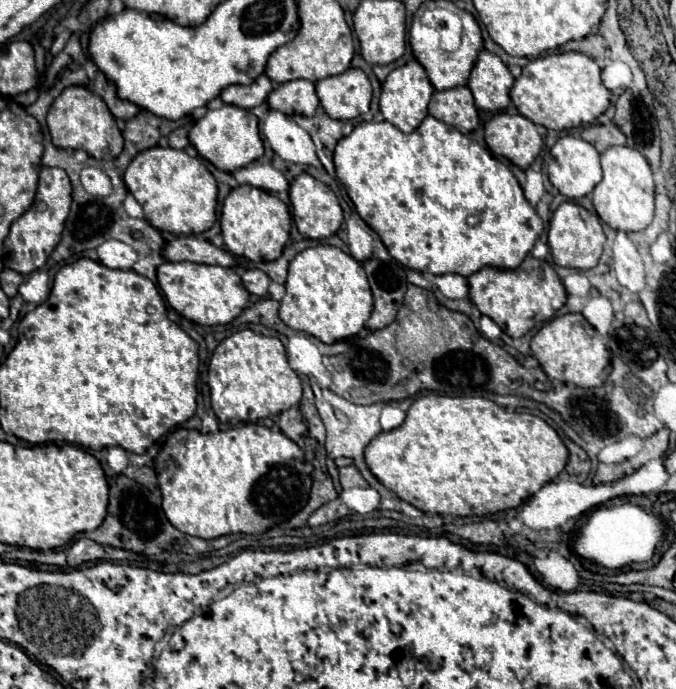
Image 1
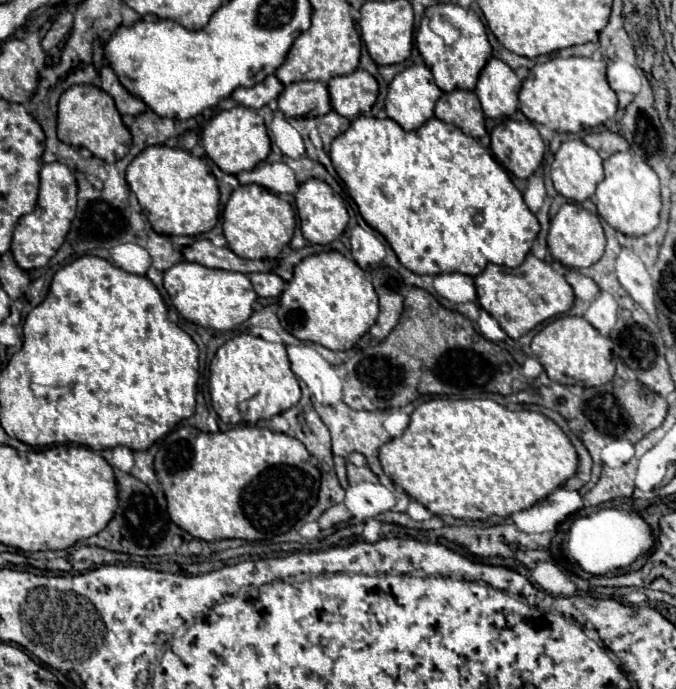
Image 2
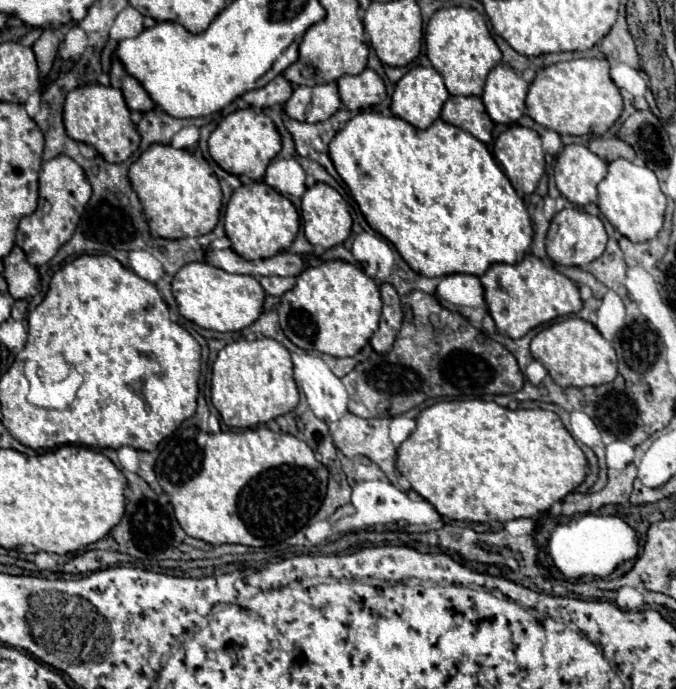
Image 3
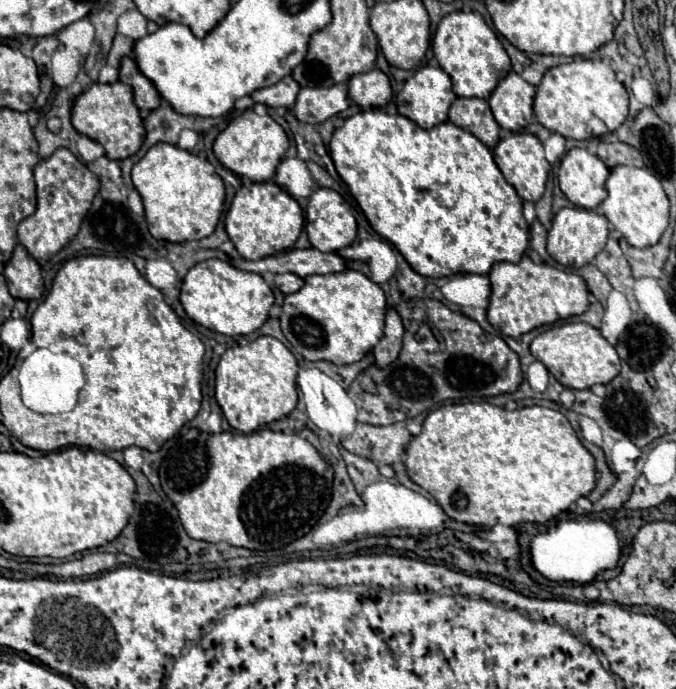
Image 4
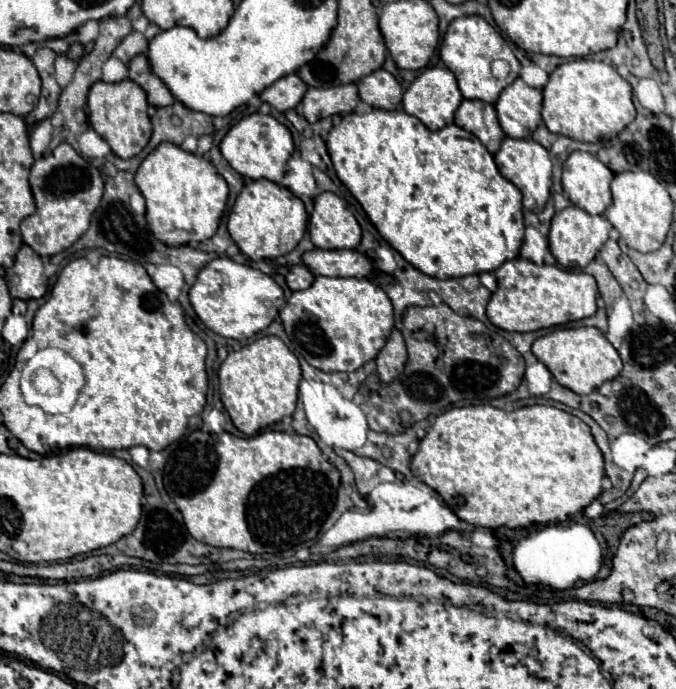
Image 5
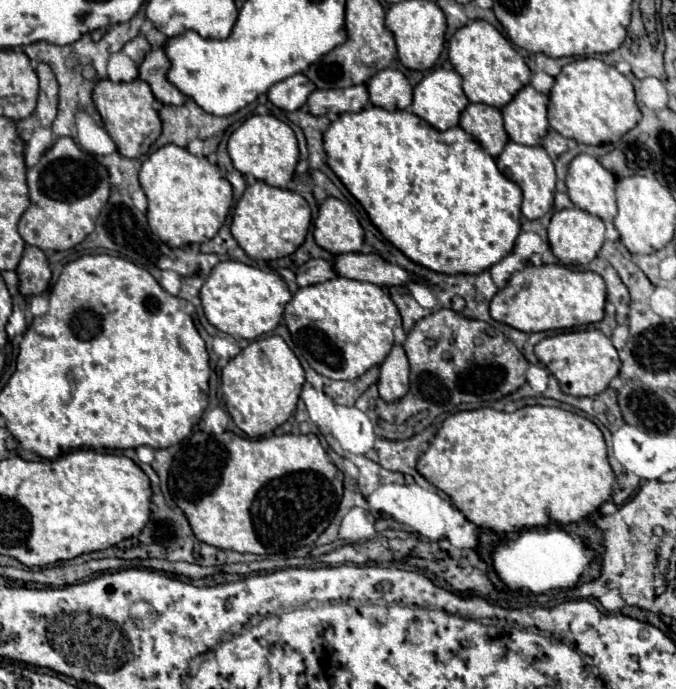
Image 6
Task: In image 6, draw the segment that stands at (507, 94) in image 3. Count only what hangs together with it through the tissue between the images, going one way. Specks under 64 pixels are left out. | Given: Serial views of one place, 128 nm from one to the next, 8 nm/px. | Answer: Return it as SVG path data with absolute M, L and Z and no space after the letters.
M530 84L518 90L516 96L500 108L510 140L526 146L540 146L548 132L546 104L548 96L534 90Z

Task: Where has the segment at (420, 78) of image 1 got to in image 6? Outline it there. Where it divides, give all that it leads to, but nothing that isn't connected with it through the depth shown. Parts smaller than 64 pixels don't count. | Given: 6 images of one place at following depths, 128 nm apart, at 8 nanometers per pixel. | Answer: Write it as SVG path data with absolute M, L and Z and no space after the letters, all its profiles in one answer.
M432 70L416 86L410 112L426 120L436 130L458 126L468 98L462 90L462 78L454 70Z

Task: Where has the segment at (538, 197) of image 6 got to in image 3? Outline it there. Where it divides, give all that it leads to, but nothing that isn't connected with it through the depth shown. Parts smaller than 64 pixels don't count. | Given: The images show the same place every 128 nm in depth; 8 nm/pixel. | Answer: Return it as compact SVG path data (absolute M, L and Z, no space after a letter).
M524 126L506 128L494 142L494 158L520 196L532 194L544 174L544 150L536 130Z

